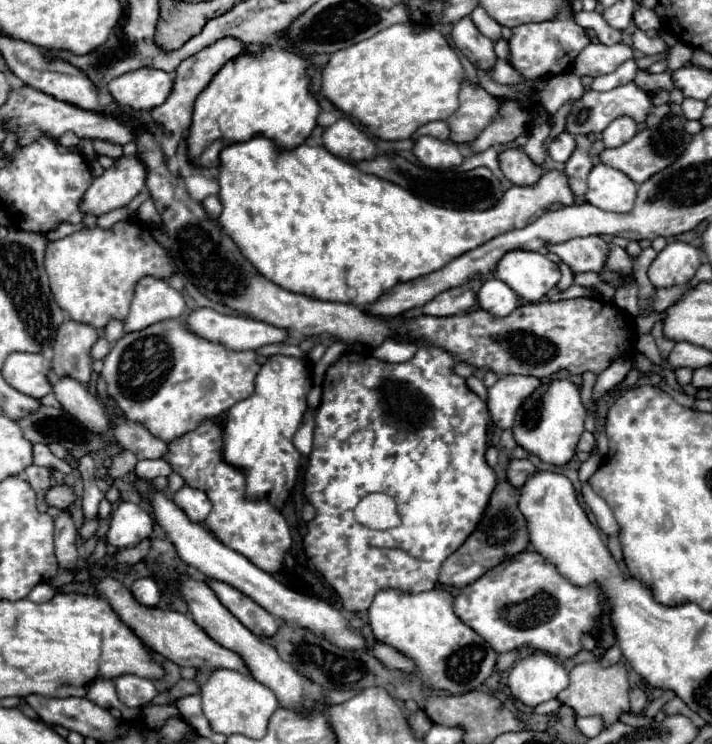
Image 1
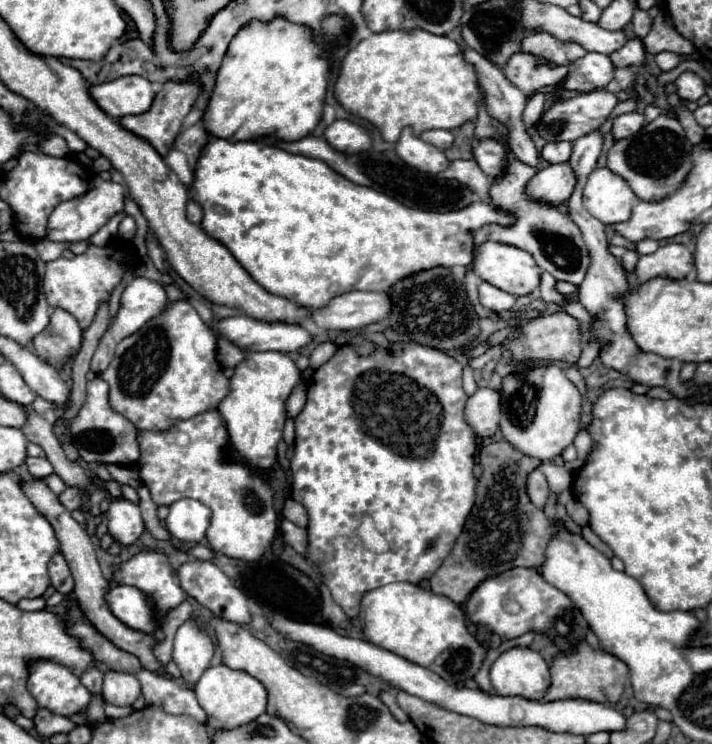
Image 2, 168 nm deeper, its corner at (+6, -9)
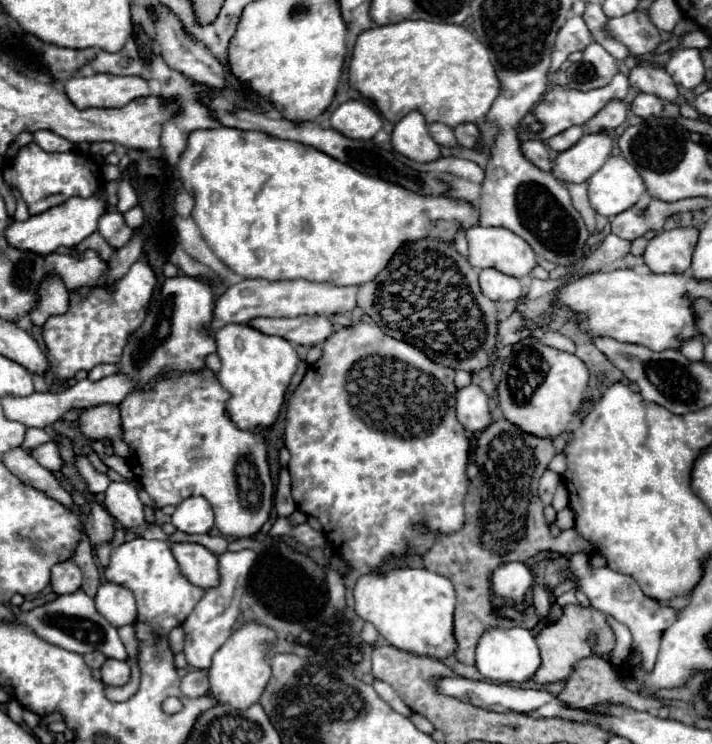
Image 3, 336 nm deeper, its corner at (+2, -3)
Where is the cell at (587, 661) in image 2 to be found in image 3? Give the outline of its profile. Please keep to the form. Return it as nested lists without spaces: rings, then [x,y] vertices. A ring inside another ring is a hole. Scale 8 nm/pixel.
[[[567,604],[567,606],[563,606],[561,618],[555,620],[553,624],[545,626],[535,636],[535,640],[537,640],[537,646],[541,650],[541,668],[537,668],[537,672],[533,674],[533,680],[537,684],[565,680],[571,674],[571,670],[573,670],[573,662],[577,662],[579,658],[587,658],[593,652],[609,654],[611,648],[615,646],[615,634],[611,630],[611,626],[607,624],[605,614],[597,612],[593,606],[581,606],[581,604]],[[591,630],[599,632],[599,644],[597,644],[597,648],[591,648],[587,644],[587,634]]]

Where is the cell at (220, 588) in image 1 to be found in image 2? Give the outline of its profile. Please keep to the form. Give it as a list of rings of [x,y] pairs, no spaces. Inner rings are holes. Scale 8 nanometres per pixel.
[[[187,562],[187,564],[183,564],[179,568],[179,584],[189,596],[193,596],[199,604],[209,608],[215,616],[221,616],[223,620],[229,620],[229,622],[235,622],[241,626],[251,624],[251,608],[249,608],[247,596],[213,562]]]

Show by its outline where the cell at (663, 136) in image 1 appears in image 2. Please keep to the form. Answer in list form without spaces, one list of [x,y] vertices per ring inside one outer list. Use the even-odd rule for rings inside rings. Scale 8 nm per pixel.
[[[661,114],[651,124],[643,126],[639,134],[615,142],[607,154],[607,168],[613,170],[613,174],[621,174],[621,178],[629,182],[629,188],[635,192],[637,198],[661,200],[669,196],[673,190],[677,190],[689,174],[691,148],[693,144],[687,140],[679,120]]]

